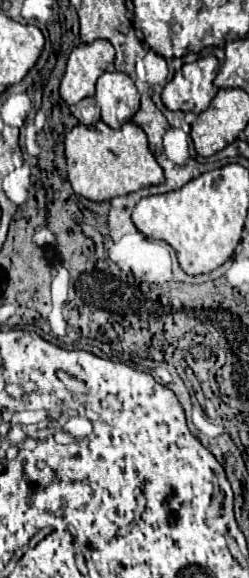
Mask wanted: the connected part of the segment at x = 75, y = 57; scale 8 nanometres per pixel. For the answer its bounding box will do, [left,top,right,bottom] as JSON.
[60,40,114,104]

